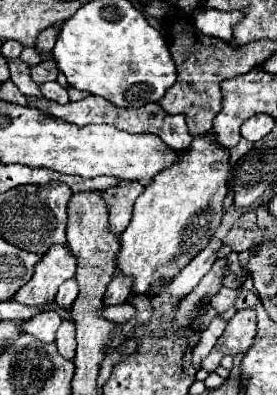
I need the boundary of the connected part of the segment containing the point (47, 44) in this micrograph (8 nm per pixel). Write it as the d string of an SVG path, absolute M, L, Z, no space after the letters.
M46 28L40 32L38 40L36 40L36 50L40 54L50 54L54 48L54 40L58 36L58 28Z

